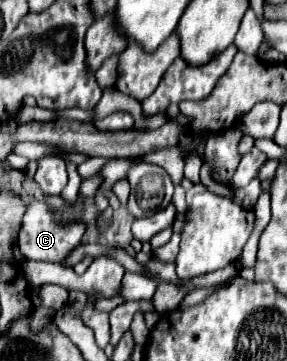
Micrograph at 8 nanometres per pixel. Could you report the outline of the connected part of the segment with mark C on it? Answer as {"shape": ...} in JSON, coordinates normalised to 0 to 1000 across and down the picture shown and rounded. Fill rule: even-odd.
{"shape":[[[118,557],[98,568],[84,601],[77,601],[77,629],[70,629],[70,645],[63,645],[63,690],[77,695],[77,706],[91,717],[118,717],[118,723],[174,723],[174,729],[216,729],[286,668],[286,651],[293,651],[293,634],[300,623],[286,612],[244,612],[237,623],[230,618],[209,618],[202,601],[188,596],[188,584],[160,568],[160,562],[139,562],[139,557]]]}

